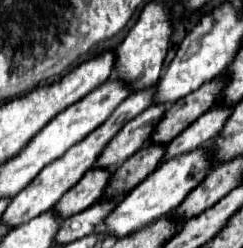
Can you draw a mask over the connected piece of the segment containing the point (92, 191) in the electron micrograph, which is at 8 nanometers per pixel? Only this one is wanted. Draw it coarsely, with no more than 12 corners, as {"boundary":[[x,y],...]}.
{"boundary":[[109,168],[89,170],[57,202],[65,218],[87,210],[111,180]]}

